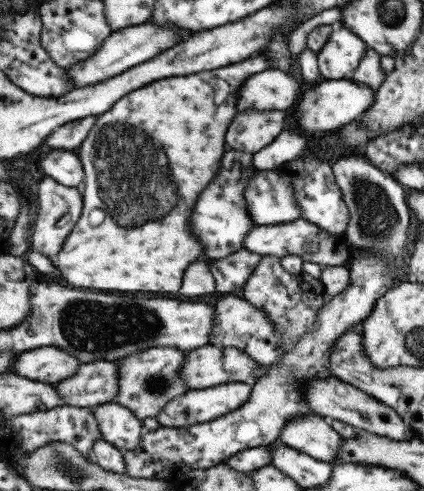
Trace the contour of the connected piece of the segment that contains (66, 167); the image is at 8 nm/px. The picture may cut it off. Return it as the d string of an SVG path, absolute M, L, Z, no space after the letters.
M50 150L40 163L43 175L54 178L61 186L76 187L83 181L83 167L72 150Z

